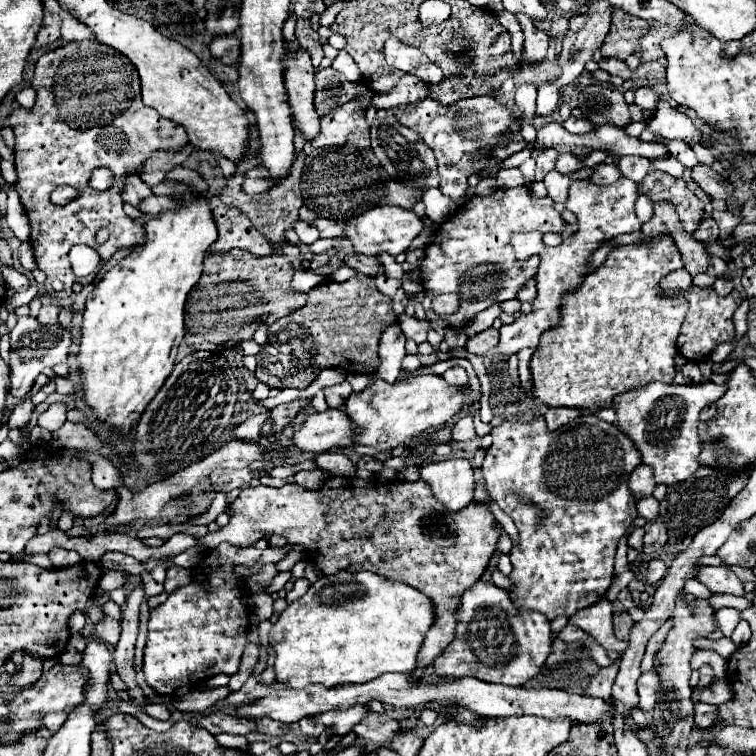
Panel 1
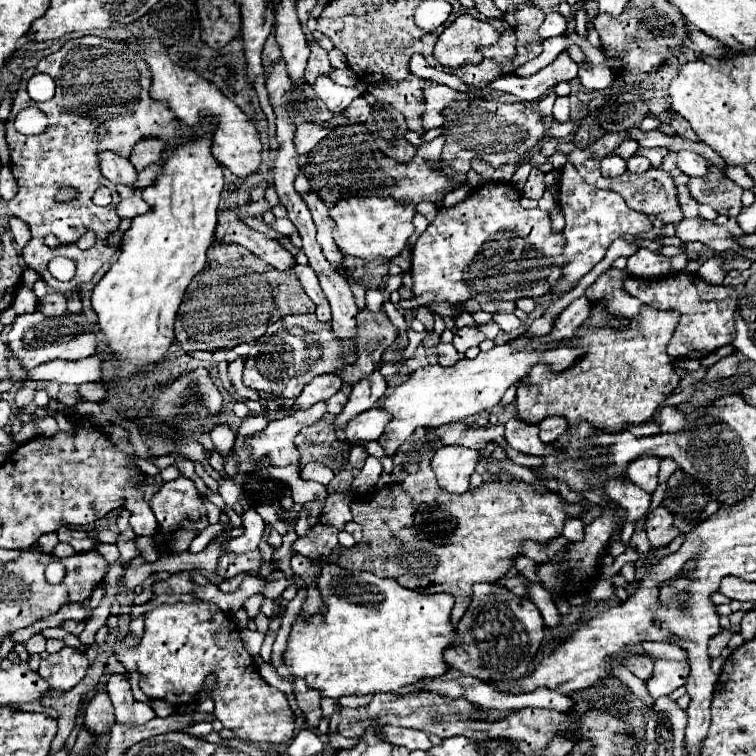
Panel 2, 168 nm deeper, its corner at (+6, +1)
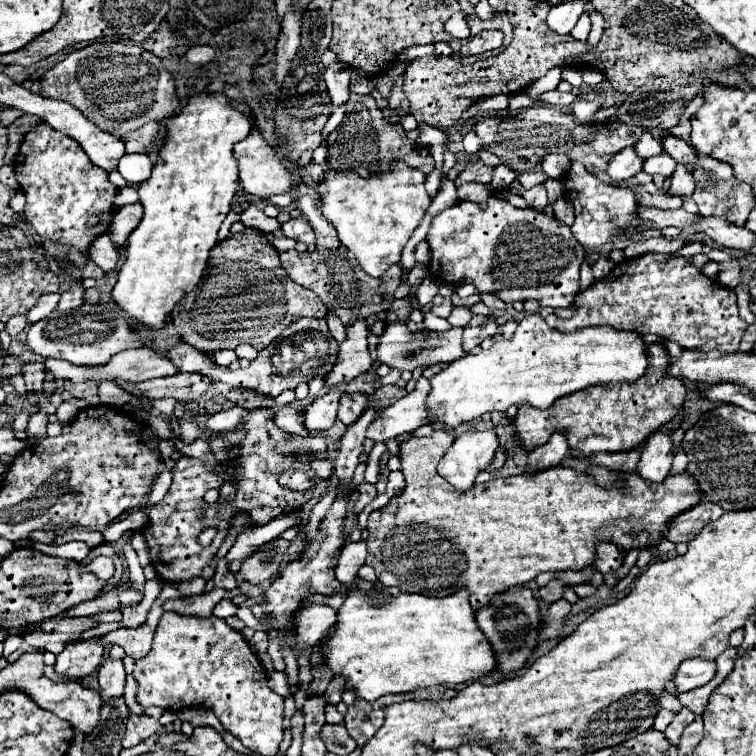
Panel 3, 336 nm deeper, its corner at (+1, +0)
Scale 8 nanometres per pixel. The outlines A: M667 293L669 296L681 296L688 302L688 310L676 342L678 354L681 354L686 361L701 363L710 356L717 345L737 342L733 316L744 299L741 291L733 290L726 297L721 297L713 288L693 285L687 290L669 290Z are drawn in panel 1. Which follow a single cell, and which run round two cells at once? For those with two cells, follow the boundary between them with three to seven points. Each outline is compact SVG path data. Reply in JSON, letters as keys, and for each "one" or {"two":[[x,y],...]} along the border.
{"A":"one"}

